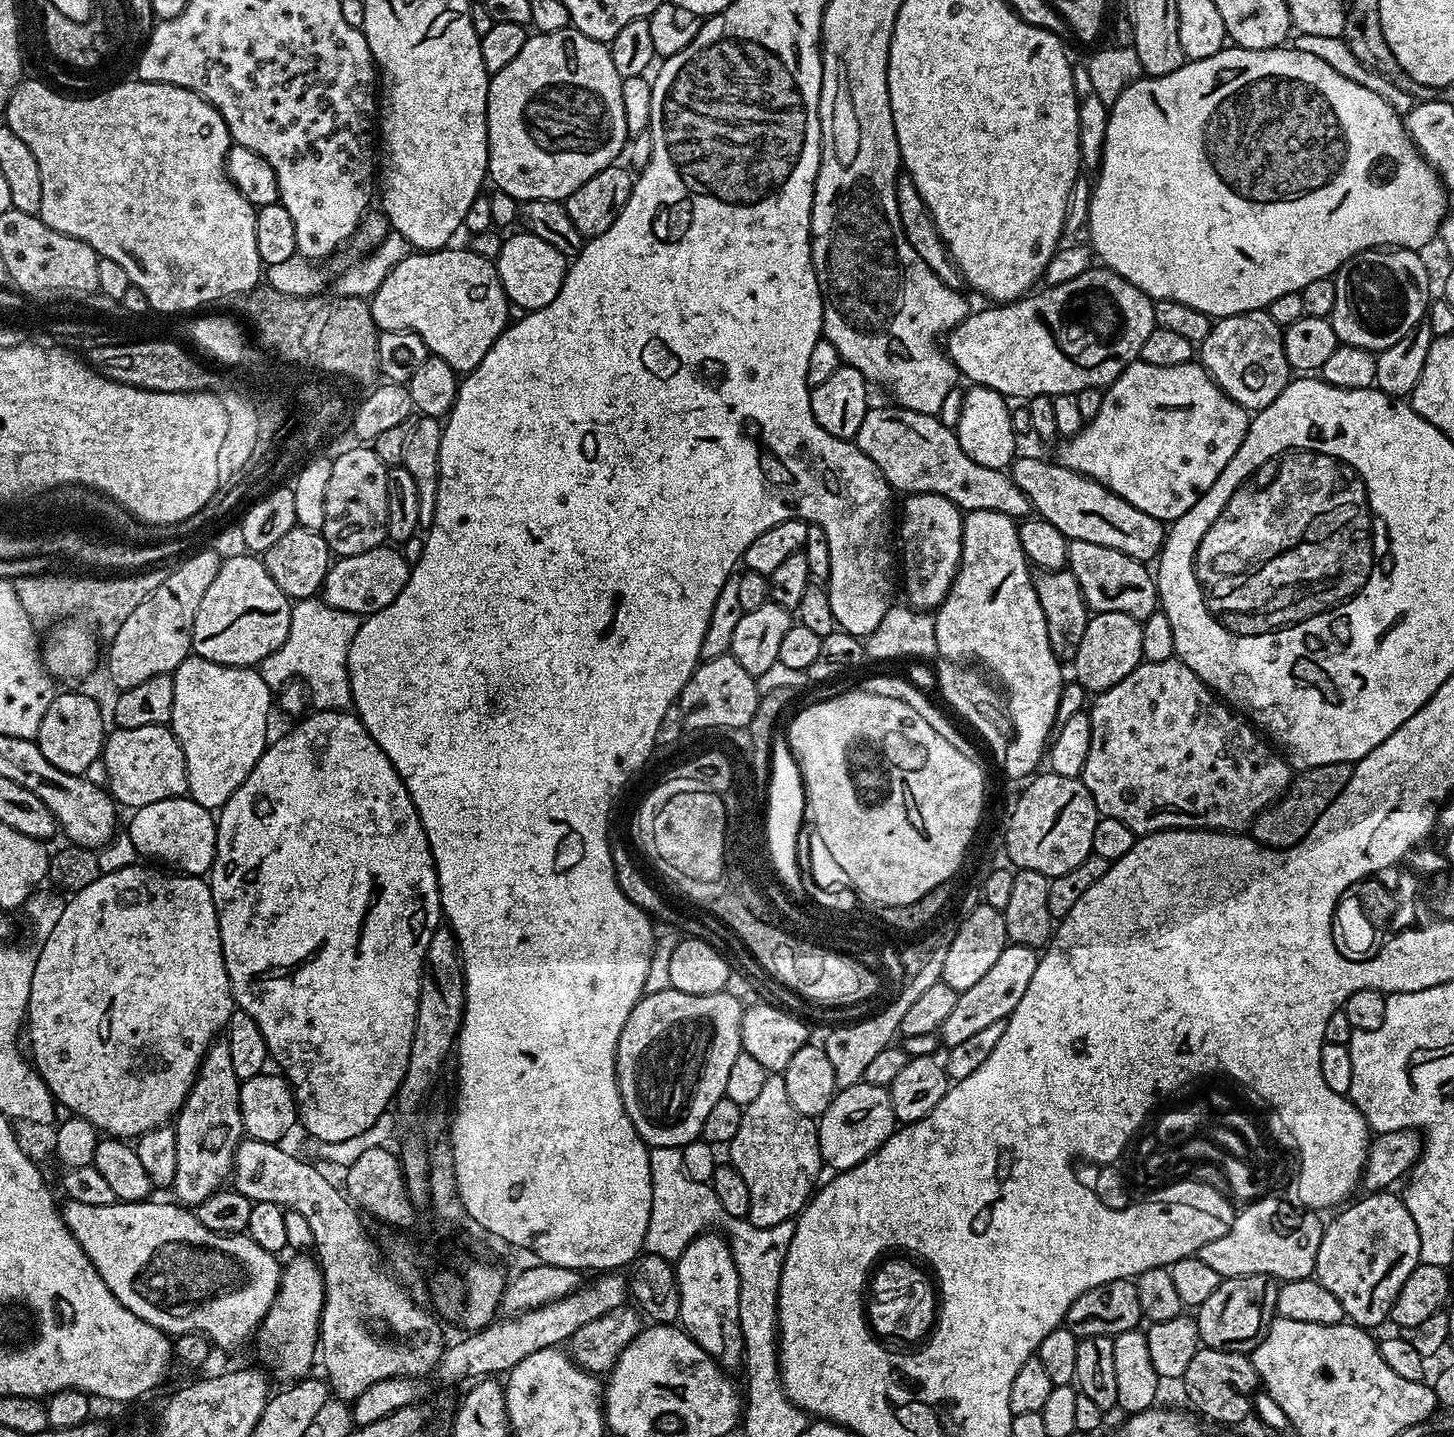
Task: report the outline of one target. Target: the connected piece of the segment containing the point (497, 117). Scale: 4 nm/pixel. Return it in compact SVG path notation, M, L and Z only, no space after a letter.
M571 26L529 35L526 46L510 66L491 73L488 82L488 176L501 192L517 200L567 200L582 182L598 170L617 163L629 143L626 106L622 106L624 79L614 70L612 49Z

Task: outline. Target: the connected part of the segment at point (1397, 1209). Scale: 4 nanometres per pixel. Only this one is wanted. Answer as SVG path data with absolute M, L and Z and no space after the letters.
M1385 1190L1364 1194L1361 1195L1361 1200L1353 1199L1347 1206L1341 1207L1335 1213L1337 1216L1325 1223L1322 1246L1318 1246L1314 1279L1326 1286L1326 1290L1330 1290L1330 1294L1334 1294L1338 1302L1342 1302L1345 1317L1365 1330L1376 1330L1383 1320L1387 1321L1391 1317L1394 1298L1398 1298L1402 1282L1410 1278L1410 1274L1420 1263L1417 1227L1414 1226L1410 1210L1406 1210L1403 1199L1394 1193L1395 1191Z

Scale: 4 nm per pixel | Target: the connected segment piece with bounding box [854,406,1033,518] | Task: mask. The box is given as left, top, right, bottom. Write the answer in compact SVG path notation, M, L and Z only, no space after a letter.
M891 406L892 408L869 407L866 418L862 418L862 426L858 426L858 434L855 444L860 447L862 454L878 466L878 470L888 480L889 485L897 493L911 494L938 494L950 502L954 502L957 508L964 512L974 510L998 510L998 514L1006 514L1013 518L1024 518L1033 511L1031 502L1018 490L1018 486L1012 481L1007 471L987 469L980 466L973 459L968 458L959 448L958 438L951 427L948 428L940 421L939 415L931 416L915 412L909 408Z

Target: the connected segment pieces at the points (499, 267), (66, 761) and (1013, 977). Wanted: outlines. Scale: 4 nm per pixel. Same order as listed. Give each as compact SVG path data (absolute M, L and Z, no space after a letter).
M516 230L512 237L505 239L500 253L494 259L496 273L502 282L504 292L509 301L520 310L535 310L550 306L554 298L558 298L558 290L562 290L564 275L568 272L569 261L554 246L542 242L532 232Z
M62 690L57 691L50 702L50 706L46 709L46 714L42 717L42 724L38 727L38 732L35 736L36 744L42 750L42 754L46 754L46 762L50 762L50 766L54 766L58 770L66 770L66 774L74 774L75 776L85 775L87 767L90 766L95 760L101 759L102 753L104 751L104 742L106 739L106 727L104 728L104 716L106 720L106 712L100 709L100 704L92 696L87 696L84 692L62 692Z
M1009 943L998 954L998 962L986 970L985 976L979 982L974 982L970 990L960 993L954 1011L946 1017L946 1022L942 1022L938 1033L945 1049L958 1046L962 1042L967 1042L974 1034L979 1034L985 1026L991 1026L993 1022L999 1020L1007 1021L1008 1015L1022 1002L1022 994L1026 994L1026 989L1030 987L1030 978L1034 978L1034 970L1038 966L1041 953L1030 946Z

